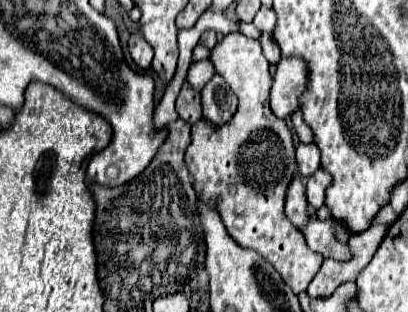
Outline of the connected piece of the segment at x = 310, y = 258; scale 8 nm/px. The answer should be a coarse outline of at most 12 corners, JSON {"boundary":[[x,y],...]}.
{"boundary":[[227,34],[215,72],[235,118],[191,128],[185,164],[231,238],[295,292],[323,256],[285,212],[293,134],[269,108],[257,40]]}

